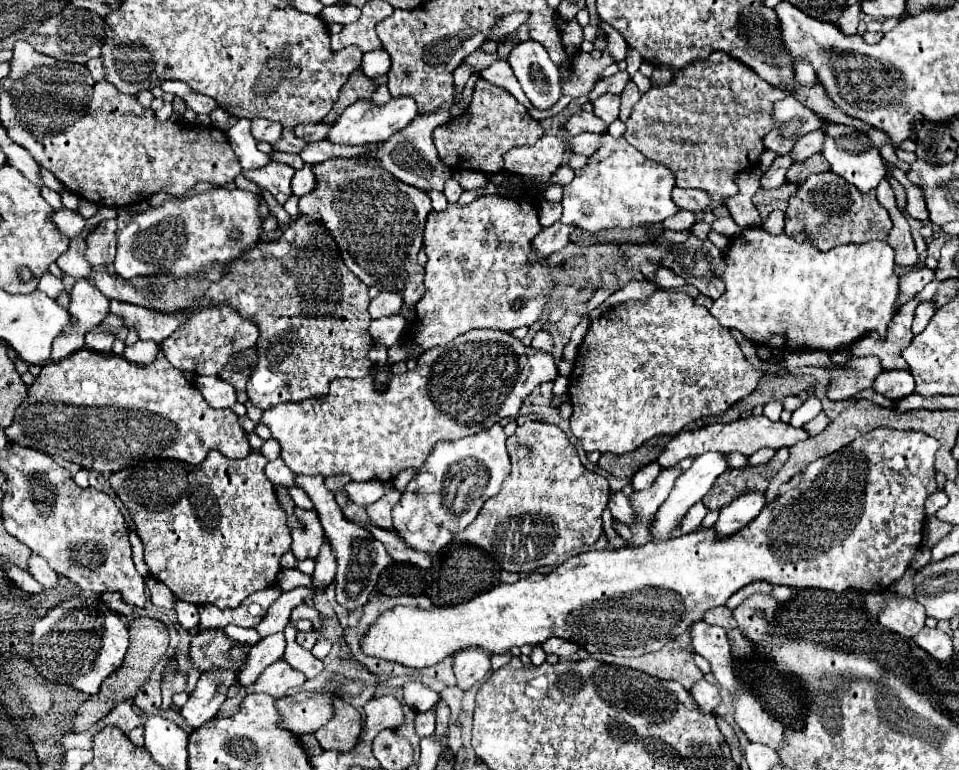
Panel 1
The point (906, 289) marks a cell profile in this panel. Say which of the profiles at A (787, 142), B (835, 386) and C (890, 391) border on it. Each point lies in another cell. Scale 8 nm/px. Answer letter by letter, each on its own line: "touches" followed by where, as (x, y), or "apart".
A: apart
B: apart
C: apart

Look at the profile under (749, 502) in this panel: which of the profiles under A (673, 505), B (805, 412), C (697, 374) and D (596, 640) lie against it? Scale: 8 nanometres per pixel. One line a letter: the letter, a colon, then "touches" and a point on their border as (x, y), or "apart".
A: apart
B: apart
C: apart
D: touches (740, 528)

